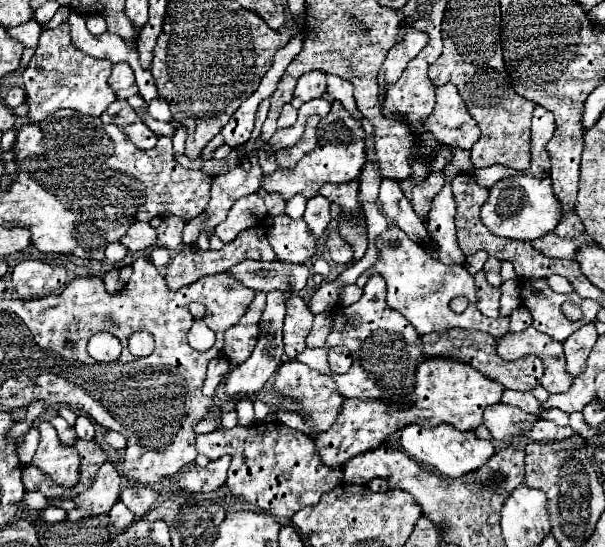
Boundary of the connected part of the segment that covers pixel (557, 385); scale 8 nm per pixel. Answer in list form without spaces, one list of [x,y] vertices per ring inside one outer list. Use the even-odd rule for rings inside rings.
[[[533,326],[519,334],[505,334],[497,342],[497,354],[503,360],[519,360],[525,356],[537,356],[543,362],[543,382],[541,386],[549,394],[563,394],[571,388],[573,378],[565,372],[565,354],[563,344],[537,332]]]

